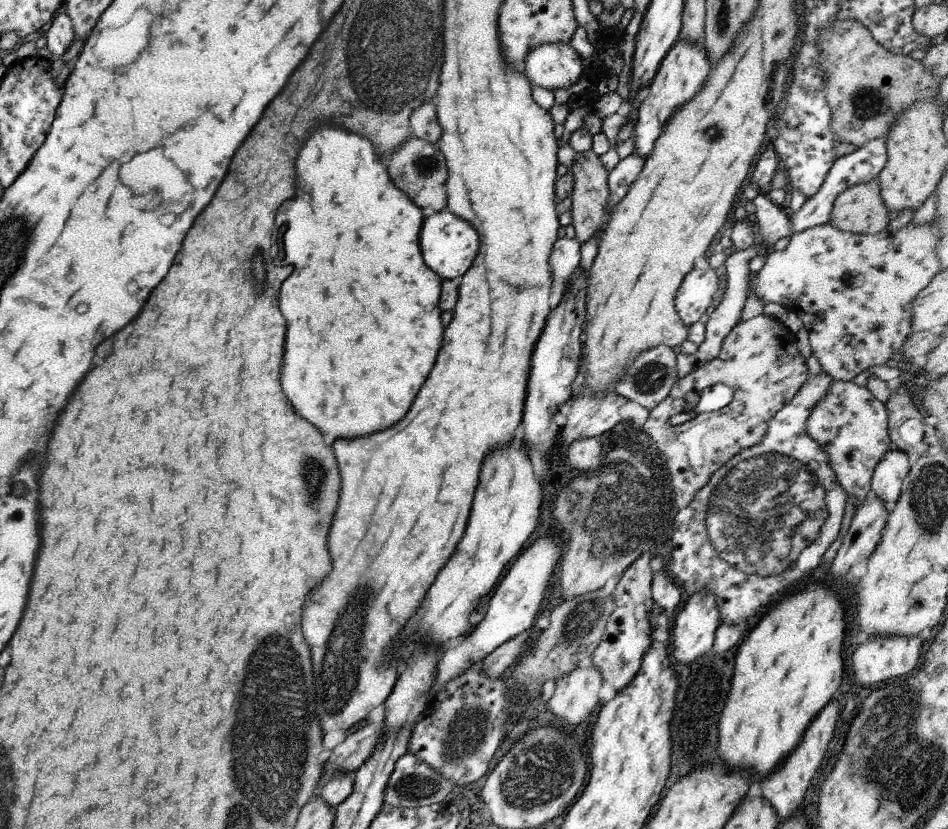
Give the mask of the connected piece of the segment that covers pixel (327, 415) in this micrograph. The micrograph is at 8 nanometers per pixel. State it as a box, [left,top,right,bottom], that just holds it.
[279,128,443,446]

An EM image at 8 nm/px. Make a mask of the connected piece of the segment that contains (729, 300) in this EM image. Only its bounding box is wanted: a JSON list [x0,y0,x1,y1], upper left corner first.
[694,231,762,364]

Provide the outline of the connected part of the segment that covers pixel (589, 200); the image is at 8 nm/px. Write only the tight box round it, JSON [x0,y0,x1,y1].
[569,149,609,244]

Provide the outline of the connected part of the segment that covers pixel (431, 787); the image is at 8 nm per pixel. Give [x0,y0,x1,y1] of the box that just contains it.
[382,753,454,809]

